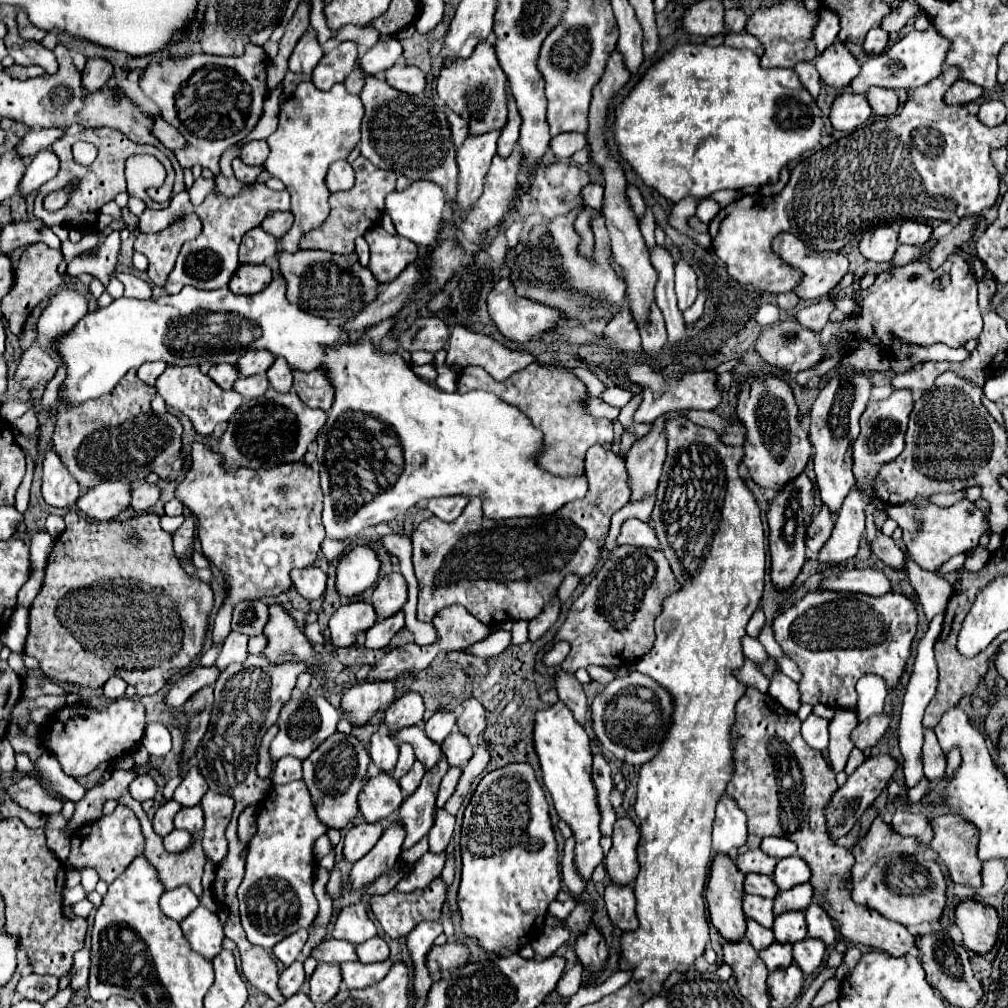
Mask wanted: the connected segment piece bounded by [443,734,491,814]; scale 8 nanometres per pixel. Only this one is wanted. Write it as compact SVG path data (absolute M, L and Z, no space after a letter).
M485 734L479 736L479 742L477 742L477 750L473 754L473 758L467 762L467 766L463 768L463 774L461 774L461 780L457 784L457 790L455 790L455 796L451 800L447 800L447 804L443 806L447 812L451 814L457 814L459 806L463 804L465 796L469 794L471 790L471 784L473 780L487 768L487 764L491 762L491 750L489 750L489 742L485 738Z

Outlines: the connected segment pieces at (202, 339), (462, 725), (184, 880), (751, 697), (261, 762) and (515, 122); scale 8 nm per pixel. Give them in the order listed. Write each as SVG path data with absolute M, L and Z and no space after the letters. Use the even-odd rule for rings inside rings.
M275 272L273 282L265 290L251 296L233 294L229 288L199 290L193 286L183 286L183 290L175 296L167 294L149 300L123 296L113 300L107 308L89 312L75 326L75 330L63 338L63 344L57 344L57 350L67 364L67 378L59 386L57 402L47 408L45 414L55 416L63 400L75 406L111 392L111 388L115 388L115 384L129 370L137 370L143 362L161 360L177 366L213 366L221 362L237 364L239 356L249 350L269 350L273 356L287 358L289 366L295 370L323 370L335 388L335 400L327 412L329 420L317 436L317 460L321 464L321 488L325 494L323 526L327 536L333 540L353 538L369 526L391 522L403 516L419 500L435 496L479 496L483 500L483 514L493 520L551 514L563 504L585 496L585 476L553 476L537 466L536 457L541 450L543 434L519 408L509 402L501 402L499 396L485 390L471 390L467 394L441 392L437 386L415 376L401 354L375 348L367 336L359 336L357 340L357 334L351 336L345 328L333 326L321 316L303 312L297 304L287 300L285 290L285 278ZM215 312L221 312L221 322L211 324L209 320ZM391 446L395 446L395 454L387 454L387 448Z
M467 698L463 702L463 714L457 718L457 726L465 736L475 740L477 734L487 726L487 712L481 702L477 702L475 698Z
M129 792L119 798L118 803L131 806L131 808L137 812L137 818L139 818L139 822L141 822L143 834L145 834L145 838L147 838L147 844L145 844L145 858L157 868L159 878L163 880L165 888L171 890L171 888L177 888L177 886L181 886L181 884L187 884L187 886L199 896L199 894L201 894L201 876L203 876L203 868L205 868L205 852L203 852L203 848L201 848L201 838L199 838L197 834L193 834L193 842L191 842L191 846L189 846L187 850L175 852L175 854L173 854L173 852L167 852L165 846L163 846L163 838L161 838L159 834L155 834L155 830L151 828L151 820L147 818L145 810L141 808L141 804L139 804L137 800L134 800Z
M749 688L745 696L737 702L737 716L735 724L731 728L731 742L733 744L733 776L727 784L727 792L737 800L739 808L747 814L747 828L749 834L757 834L761 838L765 836L783 836L797 844L797 854L801 860L807 862L811 868L811 886L815 890L813 900L819 902L827 914L839 922L839 934L843 940L851 946L867 946L871 950L881 950L891 956L903 956L907 952L915 950L915 936L909 934L909 930L903 924L891 922L873 908L865 908L863 904L857 904L851 900L851 868L855 858L851 856L851 850L841 848L833 844L827 836L825 828L825 814L823 808L827 806L827 800L831 800L831 794L837 788L835 772L829 766L829 762L823 758L821 752L809 748L805 740L799 734L801 720L797 714L783 708L775 698L769 694L761 694L755 688Z
M271 726L269 730L267 730L267 734L263 736L263 740L261 740L261 748L259 748L259 758L257 758L257 776L259 778L267 778L269 774L271 774L271 770L273 770L273 760L271 760L271 756L269 756L269 742L271 742L271 738L275 736L275 732L277 732L277 728L275 726Z
M509 94L509 122L507 126L503 128L503 134L499 136L499 144L497 144L497 156L501 158L507 158L513 148L515 148L515 142L519 138L519 126L521 126L521 116L515 108L515 100L511 98Z

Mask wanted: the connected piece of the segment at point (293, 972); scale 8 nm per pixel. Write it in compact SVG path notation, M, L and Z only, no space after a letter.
M295 960L291 966L287 966L279 978L279 990L283 992L285 998L293 996L295 992L301 990L301 984L305 980L303 972L303 960Z

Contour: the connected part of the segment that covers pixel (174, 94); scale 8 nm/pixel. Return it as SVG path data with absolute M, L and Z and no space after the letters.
M247 44L245 54L237 58L225 58L225 56L211 56L211 54L187 54L185 58L167 58L157 64L149 64L139 80L141 90L147 98L151 98L159 108L163 118L173 124L189 142L187 148L175 152L179 164L183 168L193 168L195 164L201 164L203 168L209 168L213 174L219 174L219 158L221 154L245 138L257 124L263 112L263 98L267 94L267 54L257 44Z

